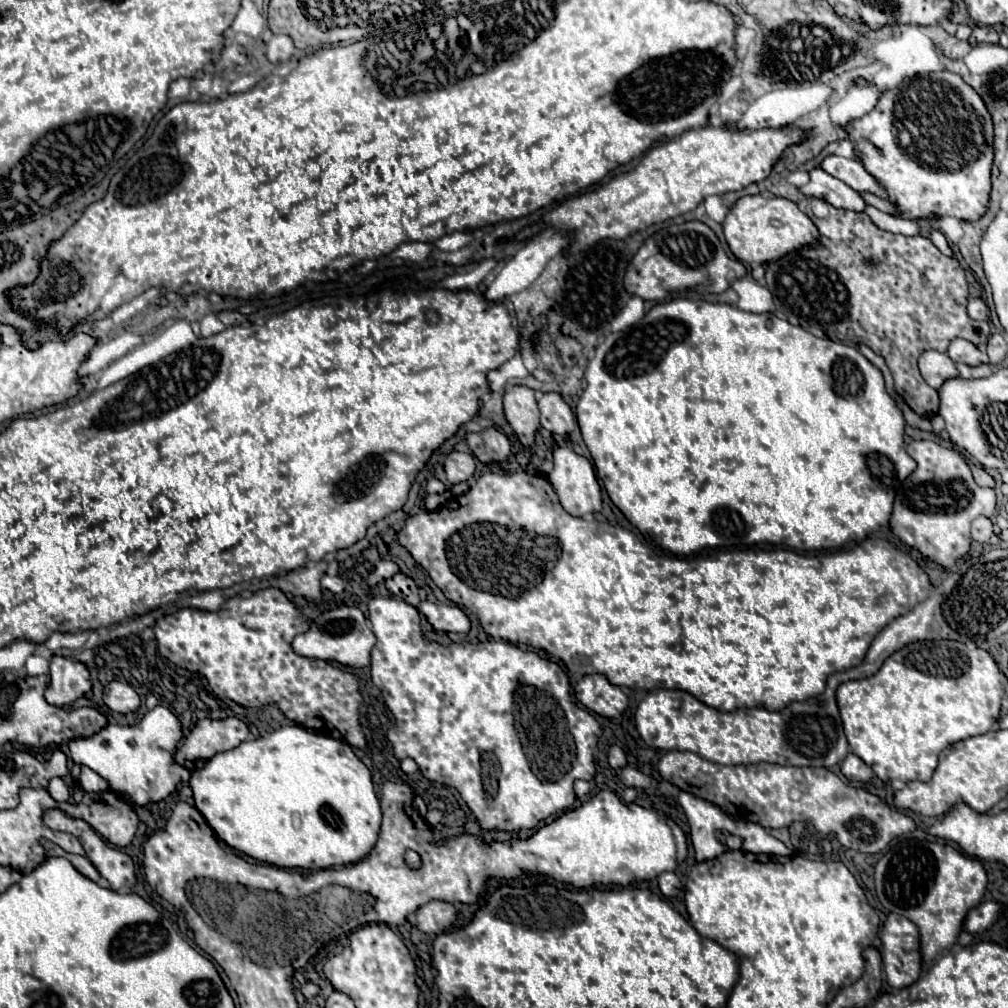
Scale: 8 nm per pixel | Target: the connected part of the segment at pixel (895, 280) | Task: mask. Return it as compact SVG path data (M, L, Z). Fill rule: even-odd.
M809 199L805 213L815 223L819 239L813 245L805 245L781 259L765 265L765 281L773 293L775 307L783 319L793 325L803 327L805 331L817 337L829 337L847 345L865 343L877 355L887 361L887 367L895 379L895 391L899 397L923 417L933 417L939 411L939 395L929 387L917 367L917 359L923 351L935 349L945 353L949 343L955 337L973 341L975 345L987 343L991 335L989 321L973 321L967 315L967 297L969 287L965 271L957 259L943 255L927 237L905 237L881 231L865 213L837 209L833 205L821 203L819 199ZM819 205L825 207L825 213L815 213ZM919 303L929 307L929 313L919 315Z

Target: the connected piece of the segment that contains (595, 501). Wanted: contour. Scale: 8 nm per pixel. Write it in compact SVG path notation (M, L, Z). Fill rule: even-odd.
M555 447L553 459L555 467L547 479L557 491L563 509L575 517L601 511L601 487L589 459L569 447Z

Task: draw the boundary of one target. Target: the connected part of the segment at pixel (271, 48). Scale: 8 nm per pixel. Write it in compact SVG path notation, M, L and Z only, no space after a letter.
M273 35L267 45L265 45L265 57L271 63L281 63L281 61L289 61L293 55L293 41L287 35Z

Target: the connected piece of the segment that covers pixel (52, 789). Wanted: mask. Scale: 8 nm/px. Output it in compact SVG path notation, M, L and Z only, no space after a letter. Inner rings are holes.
M53 777L51 781L49 781L49 787L47 787L47 791L49 791L49 795L55 799L55 801L69 801L69 797L71 797L71 789L69 789L69 785L61 779L61 777Z

